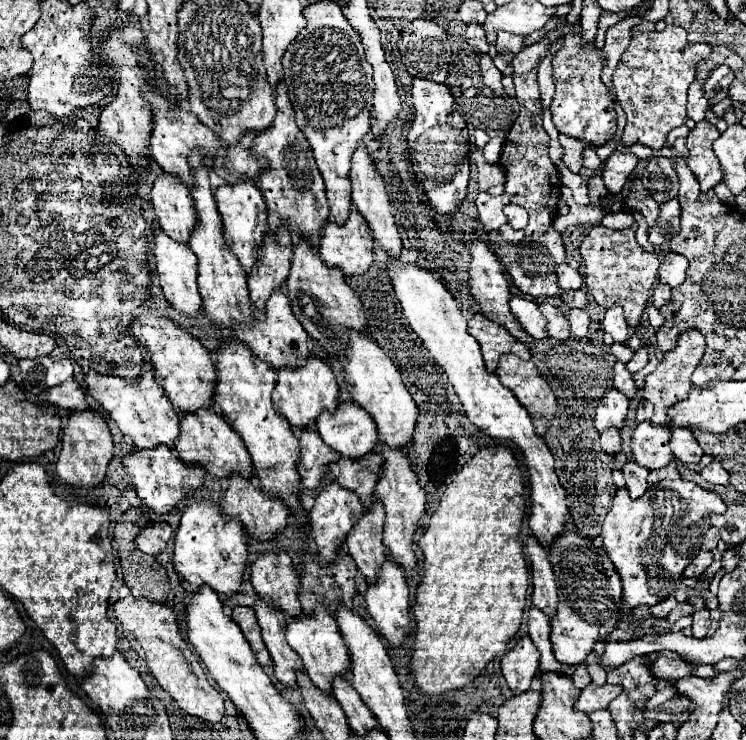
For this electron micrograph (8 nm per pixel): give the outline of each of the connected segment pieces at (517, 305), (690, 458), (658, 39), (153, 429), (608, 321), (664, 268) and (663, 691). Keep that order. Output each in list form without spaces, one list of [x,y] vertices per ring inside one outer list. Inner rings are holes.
[[[512,296],[510,308],[512,308],[512,314],[524,324],[526,332],[532,334],[532,338],[536,338],[536,340],[548,338],[546,318],[544,318],[544,314],[538,310],[538,304],[536,304],[536,302],[526,300],[526,298],[522,298],[522,296]]]
[[[674,428],[672,430],[670,448],[672,448],[674,456],[682,462],[700,462],[700,458],[704,456],[692,430],[688,430],[688,428]]]
[[[666,26],[664,32],[640,32],[634,34],[631,38],[630,46],[624,50],[620,62],[618,62],[614,74],[612,74],[612,82],[618,102],[622,104],[626,116],[628,116],[628,124],[624,128],[622,134],[622,142],[624,146],[632,146],[632,144],[644,144],[652,150],[658,150],[664,146],[666,136],[670,130],[678,128],[684,124],[686,118],[686,92],[688,86],[694,80],[696,74],[696,64],[700,60],[706,60],[708,54],[712,52],[712,46],[708,44],[688,44],[686,40],[686,32],[680,26]]]
[[[146,364],[142,368],[142,376],[136,380],[120,380],[116,376],[100,376],[98,372],[88,372],[84,376],[88,392],[94,400],[102,404],[108,416],[116,422],[124,436],[130,436],[136,448],[158,448],[160,444],[174,448],[176,438],[180,436],[180,416],[168,404],[168,396],[158,386],[152,376],[152,366]]]
[[[614,304],[604,314],[604,330],[614,338],[614,342],[624,344],[628,340],[628,324],[624,320],[620,304]]]
[[[668,252],[662,258],[660,270],[658,270],[658,280],[662,284],[668,284],[668,286],[676,288],[676,286],[680,286],[684,282],[686,268],[688,268],[688,260],[684,260],[684,256],[674,254],[674,252]]]
[[[652,674],[652,676],[655,678],[655,688],[657,692],[647,701],[646,708],[650,711],[656,709],[660,704],[670,700],[677,694],[677,690],[672,683],[660,680],[654,674]],[[662,682],[664,684],[662,684]]]

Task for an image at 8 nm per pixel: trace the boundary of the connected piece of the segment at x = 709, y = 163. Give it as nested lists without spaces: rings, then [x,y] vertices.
[[[708,120],[698,122],[686,136],[688,146],[688,166],[696,174],[700,188],[710,190],[724,180],[724,172],[716,154],[712,150],[712,142],[720,136],[714,124]]]

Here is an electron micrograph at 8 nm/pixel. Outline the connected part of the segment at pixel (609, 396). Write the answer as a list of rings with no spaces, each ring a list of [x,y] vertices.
[[[614,388],[606,392],[606,396],[596,406],[594,426],[598,432],[604,432],[606,428],[624,428],[624,418],[628,412],[628,400],[620,396]]]

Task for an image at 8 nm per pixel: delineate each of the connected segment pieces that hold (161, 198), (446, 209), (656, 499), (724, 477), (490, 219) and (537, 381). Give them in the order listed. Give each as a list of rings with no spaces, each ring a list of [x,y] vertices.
[[[164,172],[154,182],[152,206],[156,210],[162,232],[180,244],[188,244],[198,224],[190,190],[180,184],[176,176]]]
[[[464,164],[452,180],[444,180],[444,184],[424,184],[424,194],[430,202],[430,206],[440,216],[452,216],[460,208],[460,204],[466,198],[466,188],[470,180],[470,164]]]
[[[662,480],[640,500],[632,500],[626,488],[616,492],[600,536],[606,554],[620,574],[622,600],[630,610],[654,606],[676,592],[682,572],[696,558],[696,552],[700,552],[710,528],[710,514],[714,512],[726,512],[722,498],[688,480]]]
[[[712,462],[712,464],[708,464],[706,468],[702,468],[702,472],[700,472],[700,476],[704,478],[704,480],[708,480],[710,484],[728,484],[728,472],[722,468],[722,464],[720,462]]]
[[[478,192],[478,198],[476,198],[478,220],[482,222],[486,232],[498,230],[502,224],[506,224],[506,216],[502,212],[506,204],[510,204],[510,198],[506,194],[490,196],[488,192]]]
[[[502,354],[496,374],[530,414],[536,426],[536,434],[546,434],[550,420],[556,414],[556,396],[546,380],[540,376],[536,364],[532,360],[524,362],[514,354]]]

